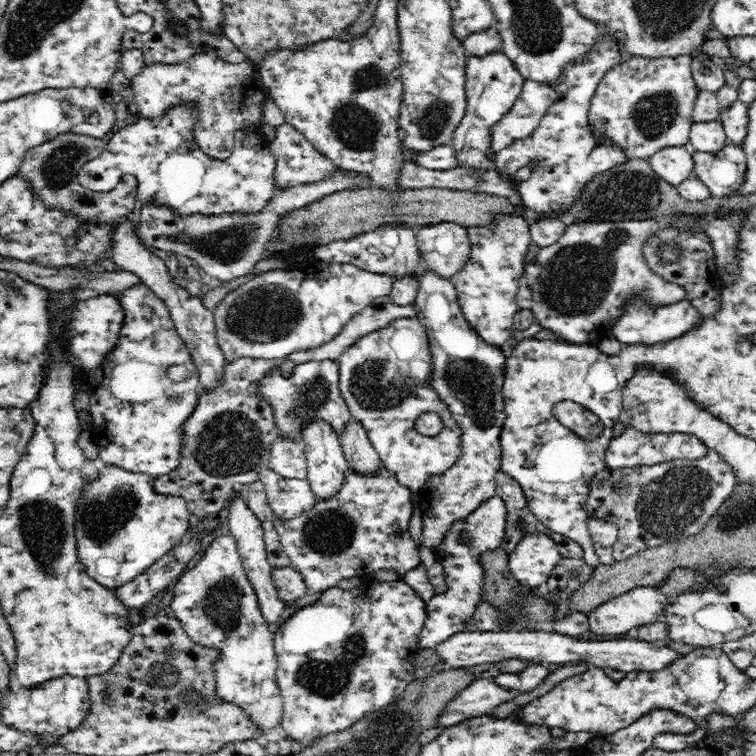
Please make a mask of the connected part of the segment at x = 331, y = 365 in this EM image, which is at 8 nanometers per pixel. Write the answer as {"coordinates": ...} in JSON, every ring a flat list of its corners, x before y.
{"coordinates":[[332,359,313,360,297,366,292,374,286,377,280,368,272,368,270,374,260,382,260,393,272,403,275,420,280,435,287,435,292,440,301,443,300,434,304,424,312,420,327,422,340,435,340,430,351,420,351,409,347,407,339,389,340,368,337,361]]}

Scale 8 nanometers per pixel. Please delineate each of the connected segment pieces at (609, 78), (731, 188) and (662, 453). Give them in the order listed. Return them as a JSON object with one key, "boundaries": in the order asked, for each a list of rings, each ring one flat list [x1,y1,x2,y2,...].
{"boundaries":[[[631,57,608,71,592,96,590,120,598,137,610,137,624,148,631,159,649,160,654,153,668,145,685,145,690,140,693,108,699,96,699,86,692,75,691,57,648,59]],[[726,144,722,150,712,152,694,152,692,154,695,169,693,176,698,177,707,185,708,190,715,196,732,196,740,188,740,184,746,182,748,172,747,157,743,147,736,144]],[[626,427,622,434,612,438,607,448,605,460,607,461,607,468,634,468,638,465,652,466,676,459,698,460,700,457,706,456,707,452,707,446,694,435,682,433,646,435,633,430,632,427]]]}

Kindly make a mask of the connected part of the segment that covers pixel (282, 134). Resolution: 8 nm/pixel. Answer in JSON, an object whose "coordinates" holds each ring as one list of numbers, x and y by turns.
{"coordinates":[[287,123,276,127,276,136,269,143,269,151,276,160,274,176,276,185,280,187,318,181,337,168]]}

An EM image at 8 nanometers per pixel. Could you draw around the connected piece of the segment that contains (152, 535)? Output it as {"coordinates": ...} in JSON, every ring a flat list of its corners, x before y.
{"coordinates":[[106,461,100,463,95,479,81,486,73,510,76,550,85,572,100,585,115,590,131,583,166,556,189,530,191,512,184,497,156,491,155,480,150,473,132,472]]}

